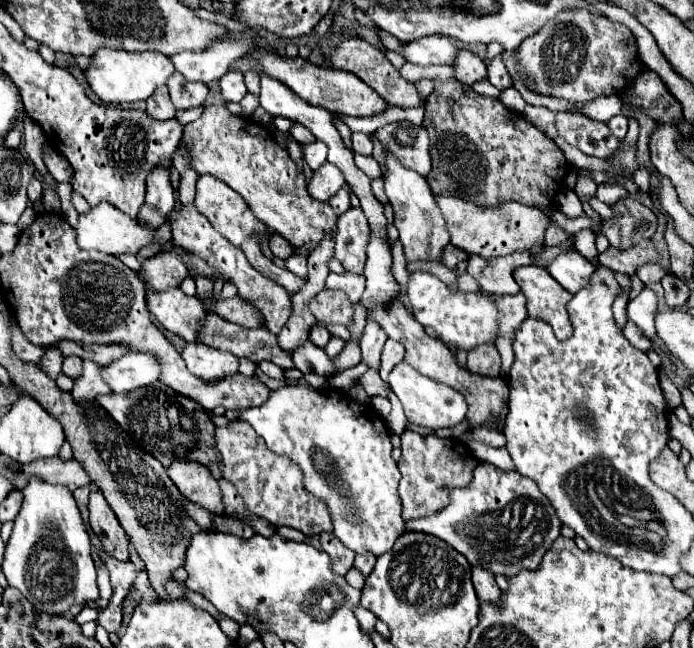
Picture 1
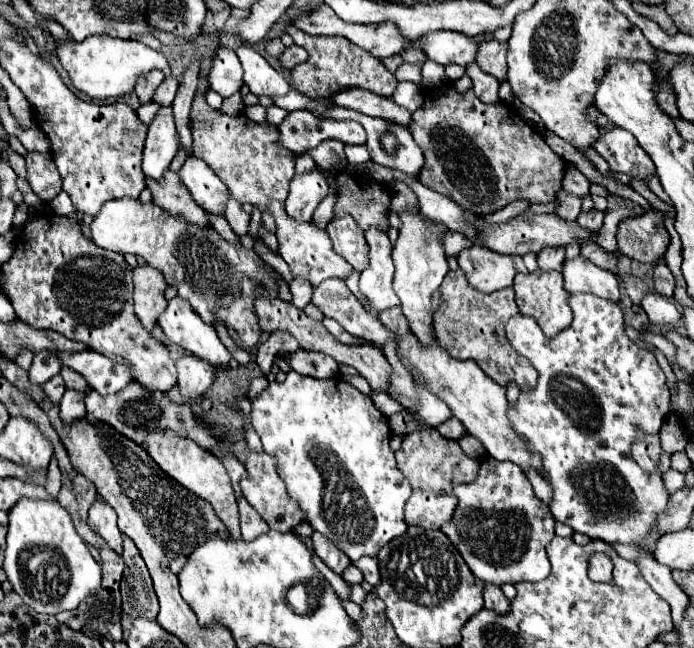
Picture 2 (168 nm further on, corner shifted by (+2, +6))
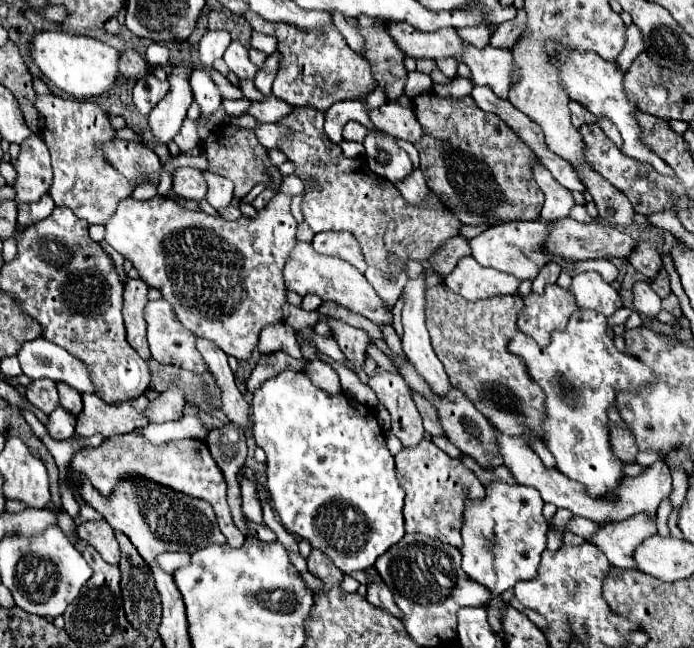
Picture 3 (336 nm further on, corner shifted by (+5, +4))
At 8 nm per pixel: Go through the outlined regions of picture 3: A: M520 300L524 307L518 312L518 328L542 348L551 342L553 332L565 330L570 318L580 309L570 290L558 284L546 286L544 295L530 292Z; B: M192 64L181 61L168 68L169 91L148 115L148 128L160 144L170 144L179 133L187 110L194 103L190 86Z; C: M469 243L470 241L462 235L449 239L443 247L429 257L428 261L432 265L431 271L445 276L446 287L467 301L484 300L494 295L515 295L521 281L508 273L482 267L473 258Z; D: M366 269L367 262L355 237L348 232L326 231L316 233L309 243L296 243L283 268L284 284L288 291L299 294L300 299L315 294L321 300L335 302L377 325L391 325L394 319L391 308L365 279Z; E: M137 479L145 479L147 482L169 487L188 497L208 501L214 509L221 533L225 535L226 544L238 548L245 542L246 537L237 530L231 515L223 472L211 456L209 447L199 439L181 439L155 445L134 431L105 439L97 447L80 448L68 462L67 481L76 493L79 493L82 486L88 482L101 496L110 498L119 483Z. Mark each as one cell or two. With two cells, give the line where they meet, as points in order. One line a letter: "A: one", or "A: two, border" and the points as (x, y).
A: one
B: one
C: two, border (471, 256), (463, 256), (446, 276)
D: two, border (310, 242), (320, 254), (341, 258), (363, 273)
E: one

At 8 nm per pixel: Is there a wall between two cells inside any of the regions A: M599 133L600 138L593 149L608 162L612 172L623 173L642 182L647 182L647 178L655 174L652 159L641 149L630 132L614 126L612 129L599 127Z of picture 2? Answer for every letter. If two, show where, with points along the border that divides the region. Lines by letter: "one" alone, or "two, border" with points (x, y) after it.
A: one

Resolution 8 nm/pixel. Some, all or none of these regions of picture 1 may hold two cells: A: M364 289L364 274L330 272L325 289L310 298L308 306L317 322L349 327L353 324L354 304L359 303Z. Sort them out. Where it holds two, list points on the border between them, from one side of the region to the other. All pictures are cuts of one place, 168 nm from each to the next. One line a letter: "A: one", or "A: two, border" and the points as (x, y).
A: two, border (325, 288), (340, 289), (354, 303)

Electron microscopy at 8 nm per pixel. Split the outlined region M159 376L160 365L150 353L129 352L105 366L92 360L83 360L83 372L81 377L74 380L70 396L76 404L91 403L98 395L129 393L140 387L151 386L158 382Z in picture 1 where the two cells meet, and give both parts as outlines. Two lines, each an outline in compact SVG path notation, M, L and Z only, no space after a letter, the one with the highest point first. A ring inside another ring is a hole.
M129 352L103 366L102 374L111 394L129 393L158 382L160 365L153 354Z
M83 360L81 377L74 380L70 396L76 404L91 403L98 395L111 394L111 387L103 379L103 366L92 360Z

